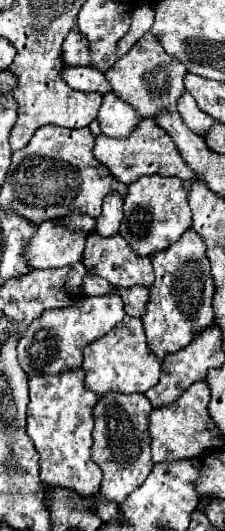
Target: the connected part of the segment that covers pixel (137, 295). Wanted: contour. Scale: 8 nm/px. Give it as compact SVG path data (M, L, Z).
M133 286L133 288L115 288L115 290L125 304L127 316L141 316L141 310L145 310L145 298L149 294L147 288Z

